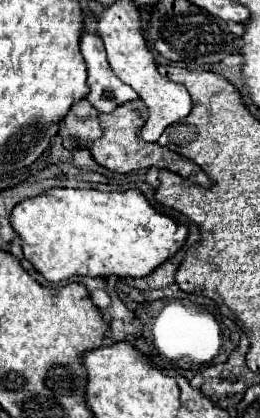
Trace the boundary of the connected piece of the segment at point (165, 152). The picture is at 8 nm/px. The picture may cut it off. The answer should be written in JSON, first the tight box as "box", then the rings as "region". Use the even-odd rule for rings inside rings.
{"box":[91,99,211,187],"region":[[[137,99],[137,101],[129,101],[129,103],[123,103],[119,109],[107,113],[107,115],[101,115],[101,129],[103,129],[103,137],[101,141],[95,141],[95,145],[91,145],[91,153],[93,153],[93,159],[107,167],[109,171],[115,171],[115,173],[129,173],[133,169],[149,169],[149,167],[159,167],[159,169],[169,169],[173,173],[179,173],[181,177],[185,179],[191,179],[193,183],[201,185],[201,187],[211,187],[211,179],[207,177],[207,173],[193,161],[181,157],[179,153],[173,153],[171,149],[167,147],[161,147],[159,143],[147,143],[143,139],[139,139],[139,129],[145,125],[147,121],[147,105]]]}

